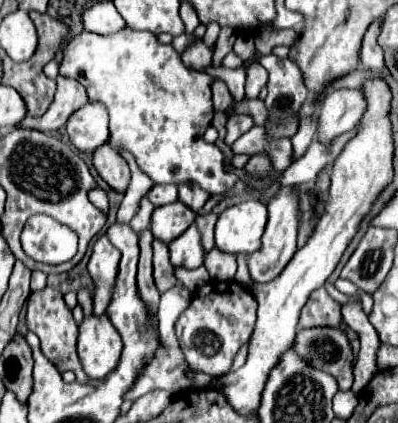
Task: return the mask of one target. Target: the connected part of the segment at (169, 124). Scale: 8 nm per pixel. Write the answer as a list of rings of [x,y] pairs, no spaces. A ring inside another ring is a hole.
[[[129,27],[113,33],[113,35],[97,35],[97,33],[79,33],[69,37],[65,47],[61,49],[63,59],[59,63],[59,75],[77,79],[85,91],[89,101],[99,101],[107,107],[111,115],[111,139],[109,145],[119,151],[129,151],[139,169],[151,177],[153,183],[195,183],[209,195],[229,191],[237,181],[235,171],[227,171],[227,161],[223,151],[217,145],[205,143],[205,123],[213,119],[213,101],[211,101],[211,83],[213,77],[207,73],[191,71],[183,65],[181,55],[171,47],[157,41],[149,31],[133,31]]]

